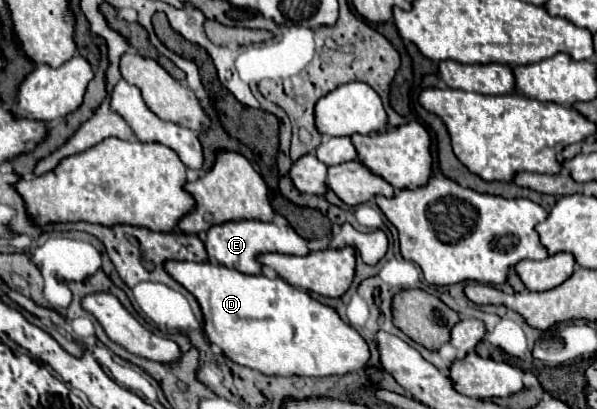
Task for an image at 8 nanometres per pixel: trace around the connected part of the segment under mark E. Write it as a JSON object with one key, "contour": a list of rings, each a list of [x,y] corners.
{"contour":[[[231,221],[231,223],[215,225],[207,231],[205,247],[211,261],[217,261],[229,269],[237,269],[247,275],[261,273],[263,265],[257,261],[257,257],[263,253],[285,253],[285,255],[311,253],[307,241],[301,235],[297,235],[291,225],[277,225],[277,223],[263,223],[263,221]]]}

